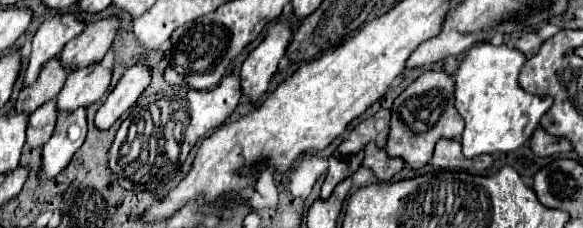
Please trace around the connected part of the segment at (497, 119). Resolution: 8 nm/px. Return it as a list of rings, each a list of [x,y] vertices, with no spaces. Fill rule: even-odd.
[[[476,44],[472,46],[454,72],[454,106],[464,118],[462,154],[476,158],[480,154],[510,152],[528,142],[540,118],[552,106],[550,96],[532,96],[518,86],[520,66],[526,58],[516,48]]]

